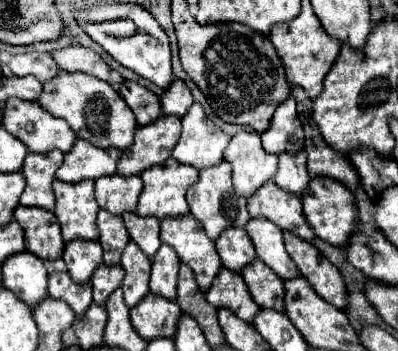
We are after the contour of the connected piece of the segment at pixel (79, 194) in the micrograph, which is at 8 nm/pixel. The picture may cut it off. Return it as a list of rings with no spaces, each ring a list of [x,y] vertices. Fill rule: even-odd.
[[[54,180],[56,194],[56,218],[62,228],[64,242],[70,240],[98,240],[96,214],[98,204],[94,198],[94,182],[82,180],[82,184],[66,184]]]

